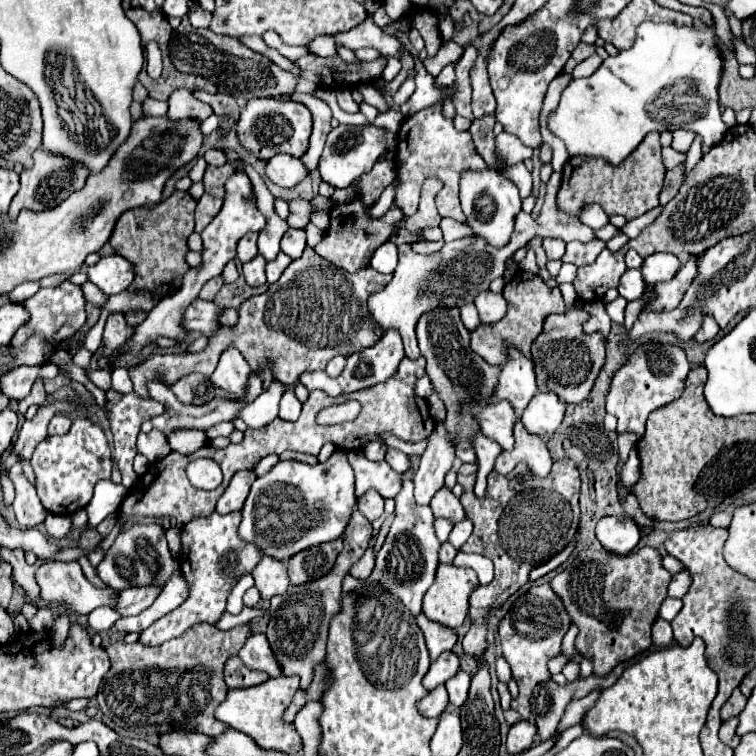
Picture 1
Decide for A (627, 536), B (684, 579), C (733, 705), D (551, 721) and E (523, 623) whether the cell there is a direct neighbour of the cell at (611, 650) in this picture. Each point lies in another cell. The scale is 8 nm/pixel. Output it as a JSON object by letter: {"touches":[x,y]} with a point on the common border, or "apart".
{"A":{"touches":[617,554]},"B":{"touches":[668,585]},"C":"apart","D":{"touches":[611,670]},"E":{"touches":[561,601]}}

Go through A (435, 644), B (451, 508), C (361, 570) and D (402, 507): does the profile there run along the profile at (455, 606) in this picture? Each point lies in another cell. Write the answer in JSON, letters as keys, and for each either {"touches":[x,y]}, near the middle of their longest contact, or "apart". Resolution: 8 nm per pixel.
{"A":{"touches":[437,621]},"B":"apart","C":"apart","D":{"touches":[429,587]}}

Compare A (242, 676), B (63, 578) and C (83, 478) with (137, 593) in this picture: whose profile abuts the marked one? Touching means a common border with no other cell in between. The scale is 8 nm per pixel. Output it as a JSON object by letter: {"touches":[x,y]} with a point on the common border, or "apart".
{"A":"apart","B":{"touches":[114,600]},"C":"apart"}

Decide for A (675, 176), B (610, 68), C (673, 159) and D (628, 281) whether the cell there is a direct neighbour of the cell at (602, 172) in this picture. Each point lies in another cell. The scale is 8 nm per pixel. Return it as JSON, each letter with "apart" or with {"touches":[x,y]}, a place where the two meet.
{"A":{"touches":[662,185]},"B":{"touches":[623,160]},"C":{"touches":[661,159]},"D":"apart"}

